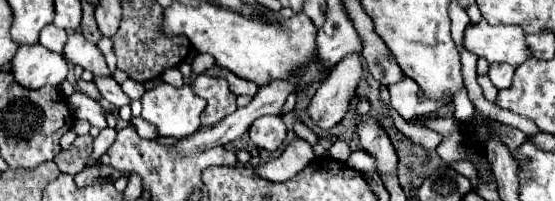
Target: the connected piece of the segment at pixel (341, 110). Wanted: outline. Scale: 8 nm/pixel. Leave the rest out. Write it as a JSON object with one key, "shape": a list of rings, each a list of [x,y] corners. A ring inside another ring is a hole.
{"shape":[[[359,54],[345,56],[335,68],[331,70],[329,78],[319,86],[317,94],[313,96],[307,112],[311,120],[329,130],[343,120],[349,110],[349,100],[355,94],[355,88],[361,78],[361,62]]]}

